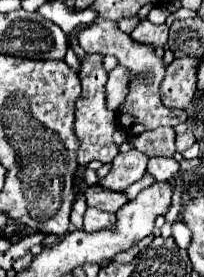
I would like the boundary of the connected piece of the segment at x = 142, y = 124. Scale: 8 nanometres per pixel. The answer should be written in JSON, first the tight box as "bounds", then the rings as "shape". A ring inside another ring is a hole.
{"bounds":[80,17,188,135],"shape":[[[96,17],[90,25],[86,25],[80,31],[80,47],[88,53],[102,53],[102,55],[114,55],[118,59],[120,65],[124,65],[126,69],[130,69],[130,93],[126,97],[126,103],[120,107],[118,111],[118,123],[122,125],[122,129],[130,135],[138,135],[142,131],[148,129],[156,129],[160,125],[166,127],[174,127],[178,123],[184,123],[188,119],[186,111],[182,109],[168,109],[162,105],[160,95],[158,95],[158,87],[164,79],[164,65],[162,65],[162,55],[164,49],[156,47],[156,45],[140,45],[134,43],[126,33],[122,33],[118,29],[118,25],[114,21],[108,19],[100,19]]]}

